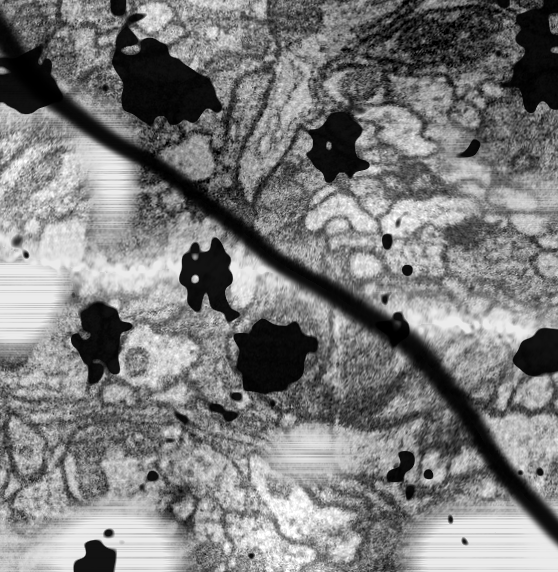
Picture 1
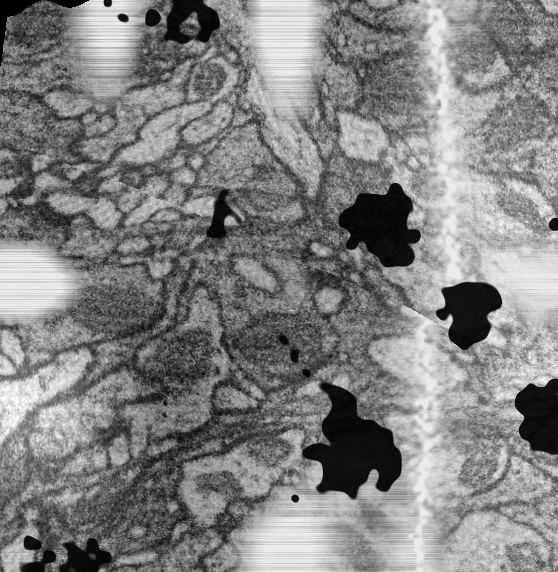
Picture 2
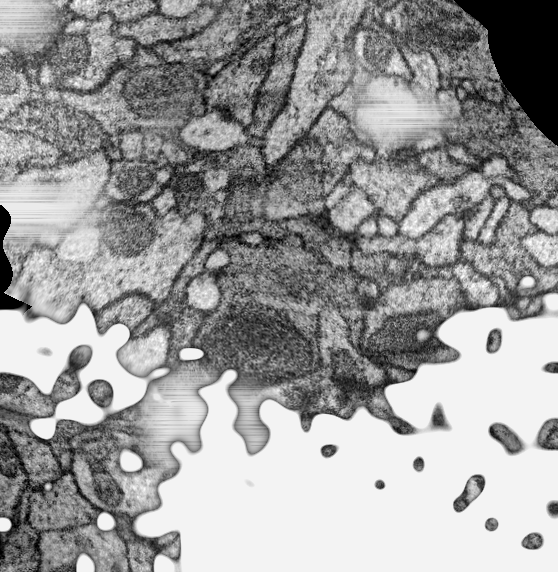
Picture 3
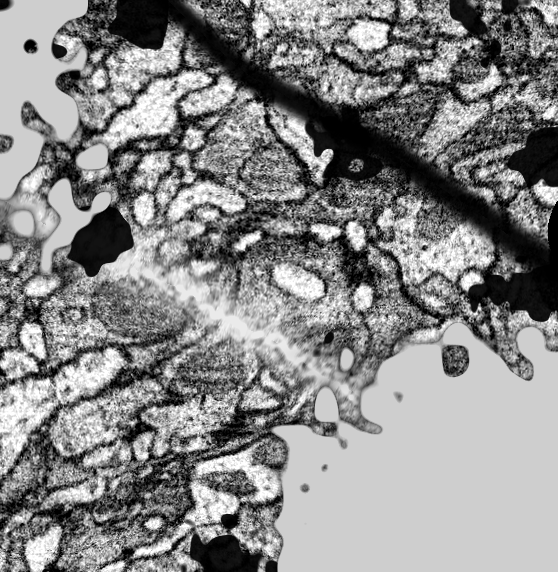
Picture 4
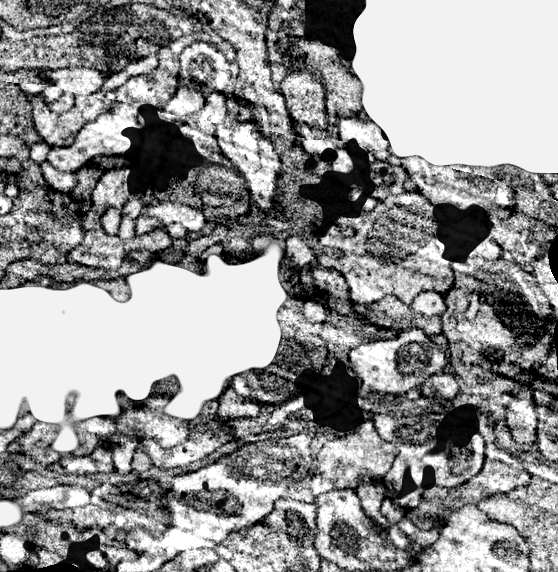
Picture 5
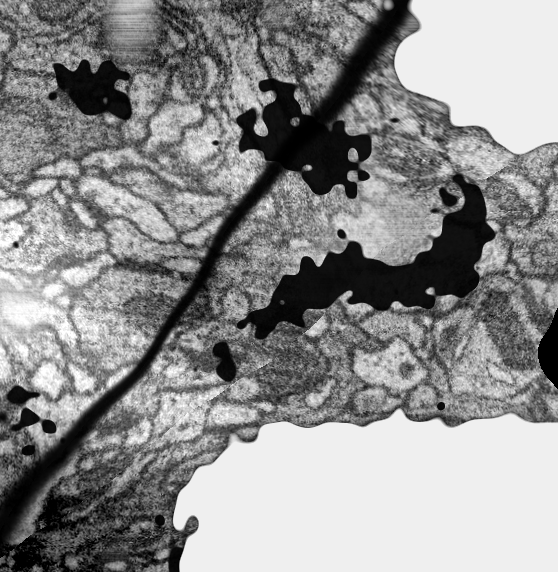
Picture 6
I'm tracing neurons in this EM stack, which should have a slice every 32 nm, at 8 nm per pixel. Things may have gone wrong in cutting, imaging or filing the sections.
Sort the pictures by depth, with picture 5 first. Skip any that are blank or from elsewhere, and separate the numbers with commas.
5, 4, 2, 1, 6, 3

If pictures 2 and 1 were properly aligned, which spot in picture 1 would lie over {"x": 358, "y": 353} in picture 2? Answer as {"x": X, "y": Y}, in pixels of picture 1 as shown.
{"x": 207, "y": 357}

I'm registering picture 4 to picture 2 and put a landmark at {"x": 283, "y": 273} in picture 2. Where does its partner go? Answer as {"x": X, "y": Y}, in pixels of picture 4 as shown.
{"x": 325, "y": 275}

